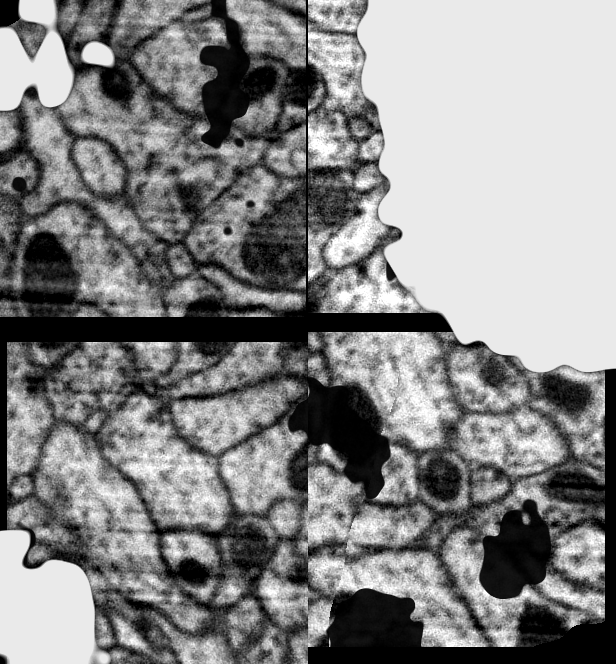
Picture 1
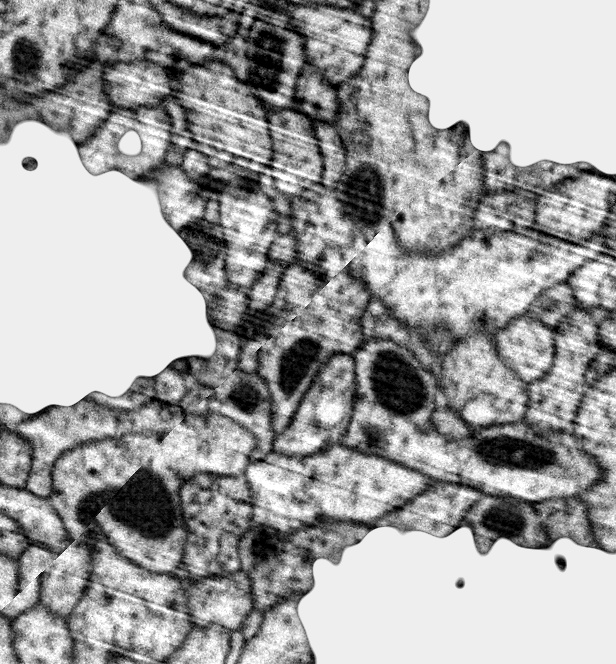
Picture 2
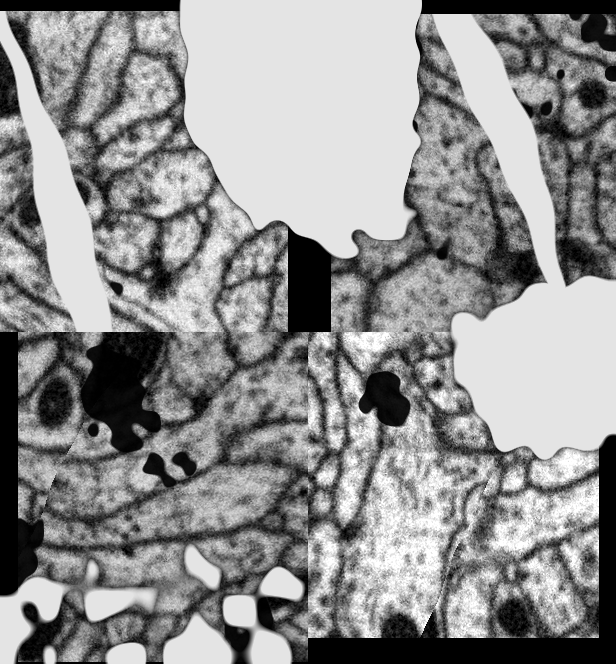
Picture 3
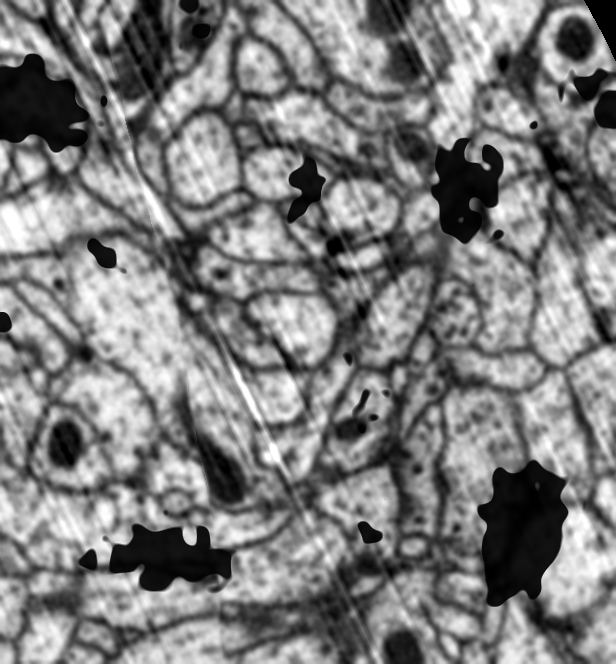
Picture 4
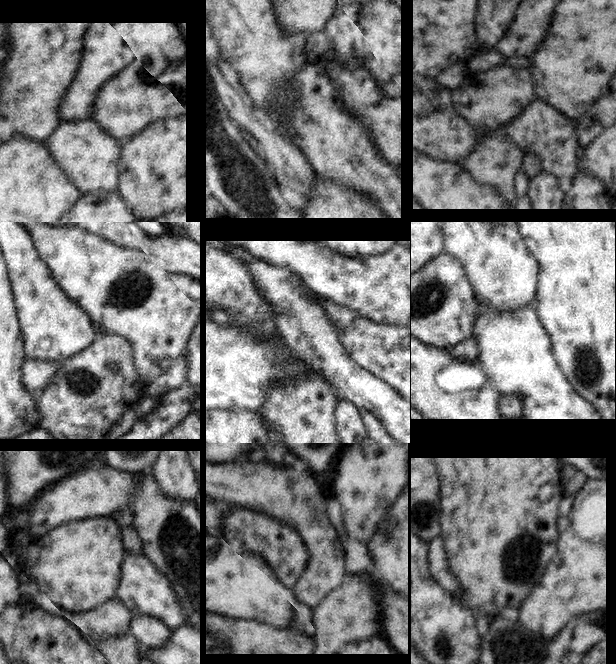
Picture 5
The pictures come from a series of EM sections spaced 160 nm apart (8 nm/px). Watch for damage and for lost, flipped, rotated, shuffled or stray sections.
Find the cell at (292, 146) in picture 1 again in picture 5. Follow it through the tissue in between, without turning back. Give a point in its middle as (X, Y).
(143, 588)

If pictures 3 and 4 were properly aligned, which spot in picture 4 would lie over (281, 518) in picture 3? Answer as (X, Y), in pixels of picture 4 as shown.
(142, 640)

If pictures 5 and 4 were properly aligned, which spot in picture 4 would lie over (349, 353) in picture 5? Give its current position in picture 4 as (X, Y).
(269, 650)

